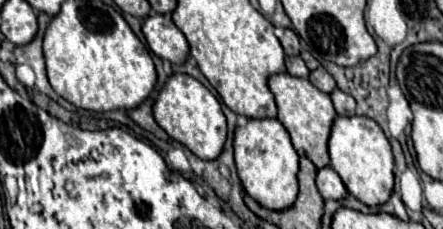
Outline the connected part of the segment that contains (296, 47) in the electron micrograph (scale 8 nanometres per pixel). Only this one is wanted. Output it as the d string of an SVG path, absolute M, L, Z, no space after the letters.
M282 29L278 33L278 39L280 39L286 55L300 55L300 39L292 29Z

